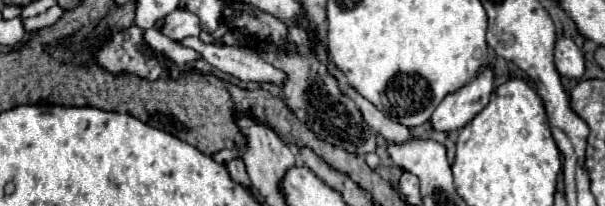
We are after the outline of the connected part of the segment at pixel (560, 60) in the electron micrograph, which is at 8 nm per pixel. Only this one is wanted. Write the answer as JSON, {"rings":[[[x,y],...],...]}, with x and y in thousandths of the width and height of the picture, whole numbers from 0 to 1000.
{"rings":[[[924,184],[917,204],[917,320],[927,369],[960,379],[967,350],[967,272],[944,184]]]}

